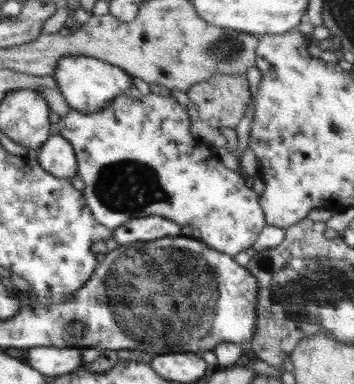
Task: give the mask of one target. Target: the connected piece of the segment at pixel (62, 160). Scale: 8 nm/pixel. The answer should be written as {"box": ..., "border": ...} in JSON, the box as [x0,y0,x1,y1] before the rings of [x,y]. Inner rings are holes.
{"box":[33,135,76,180],"border":[[[53,135],[47,138],[33,156],[38,159],[43,170],[57,178],[71,180],[76,175],[75,149],[63,136]]]}

